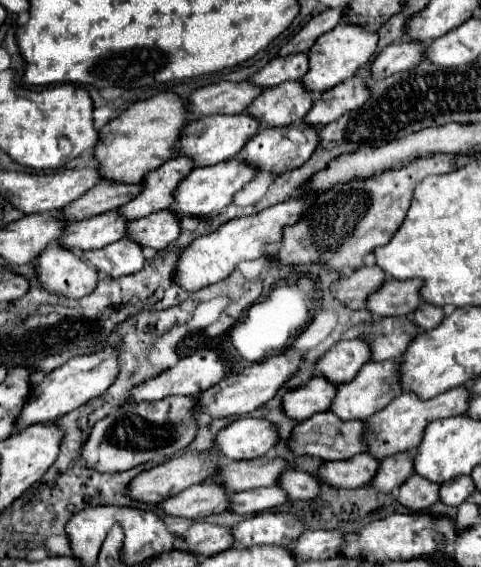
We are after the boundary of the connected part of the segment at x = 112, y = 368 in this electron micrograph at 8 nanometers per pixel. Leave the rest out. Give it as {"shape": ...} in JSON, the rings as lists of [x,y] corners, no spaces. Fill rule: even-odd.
{"shape":[[[108,345],[96,353],[90,355],[76,355],[70,361],[66,361],[62,367],[54,369],[44,377],[44,381],[32,391],[28,403],[24,405],[20,417],[18,417],[18,429],[24,429],[34,423],[50,423],[76,407],[88,403],[94,397],[100,397],[118,377],[118,349]]]}

